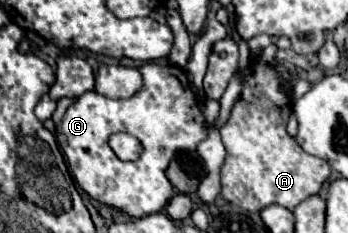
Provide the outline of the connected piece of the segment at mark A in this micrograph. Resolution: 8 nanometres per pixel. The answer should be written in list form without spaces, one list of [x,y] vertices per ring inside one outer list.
[[[269,44],[241,72],[241,96],[221,128],[221,140],[227,150],[221,168],[221,196],[247,212],[261,212],[271,204],[293,210],[305,198],[317,194],[331,174],[325,160],[301,150],[297,140],[287,132],[293,96],[277,72],[279,62],[275,52],[277,46]]]

